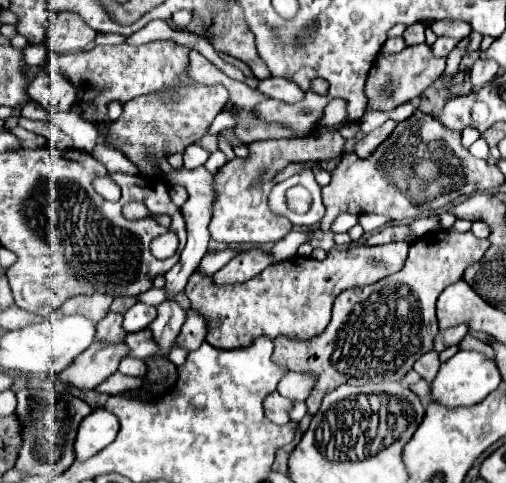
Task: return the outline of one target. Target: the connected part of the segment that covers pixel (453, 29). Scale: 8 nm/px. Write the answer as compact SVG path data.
M438 20L438 22L432 22L430 28L436 36L452 36L456 40L464 40L472 32L470 24L466 24L462 20Z

